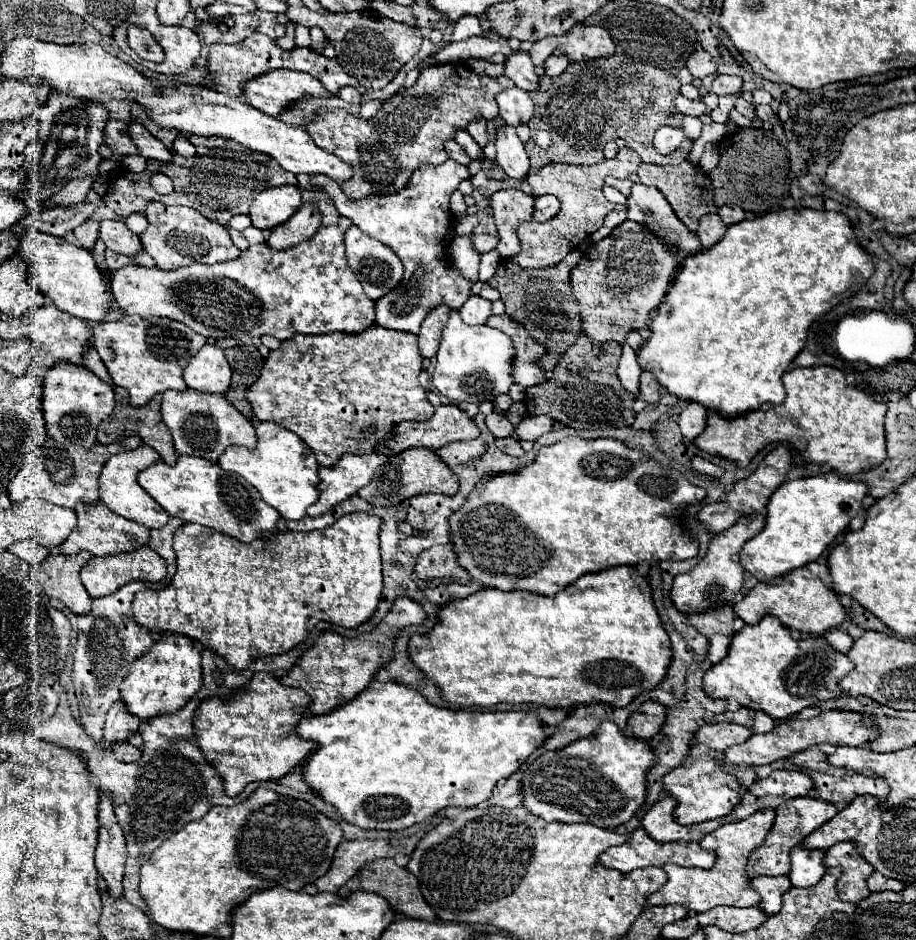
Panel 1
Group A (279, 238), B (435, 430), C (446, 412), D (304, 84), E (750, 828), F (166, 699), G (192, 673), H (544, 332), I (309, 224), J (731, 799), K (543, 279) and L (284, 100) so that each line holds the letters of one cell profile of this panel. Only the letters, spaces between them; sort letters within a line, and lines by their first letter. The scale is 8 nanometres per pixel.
A I
B C
D L
E
F G
H K
J

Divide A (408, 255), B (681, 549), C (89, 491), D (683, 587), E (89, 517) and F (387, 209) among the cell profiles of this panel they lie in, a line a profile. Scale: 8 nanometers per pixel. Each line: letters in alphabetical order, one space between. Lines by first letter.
A F
B
C
D
E

